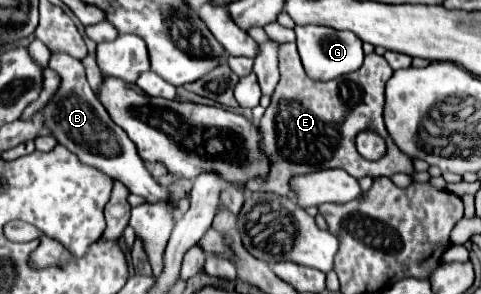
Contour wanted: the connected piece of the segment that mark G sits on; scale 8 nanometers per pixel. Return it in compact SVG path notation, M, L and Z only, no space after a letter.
M309 24L309 26L295 26L295 34L297 34L297 48L299 48L303 68L311 80L327 82L337 76L355 72L363 64L361 40L353 32Z

